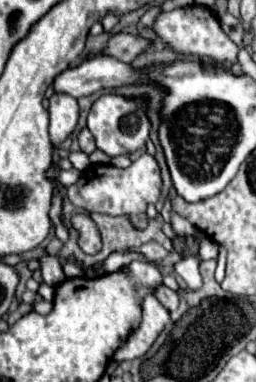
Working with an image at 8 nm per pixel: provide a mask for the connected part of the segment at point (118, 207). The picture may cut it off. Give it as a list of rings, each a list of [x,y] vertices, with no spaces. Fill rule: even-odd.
[[[142,153],[130,167],[118,169],[114,165],[90,165],[78,179],[78,183],[68,187],[68,199],[88,213],[108,213],[108,215],[124,215],[136,229],[146,229],[148,215],[146,207],[160,199],[162,177],[160,165],[154,155]]]

